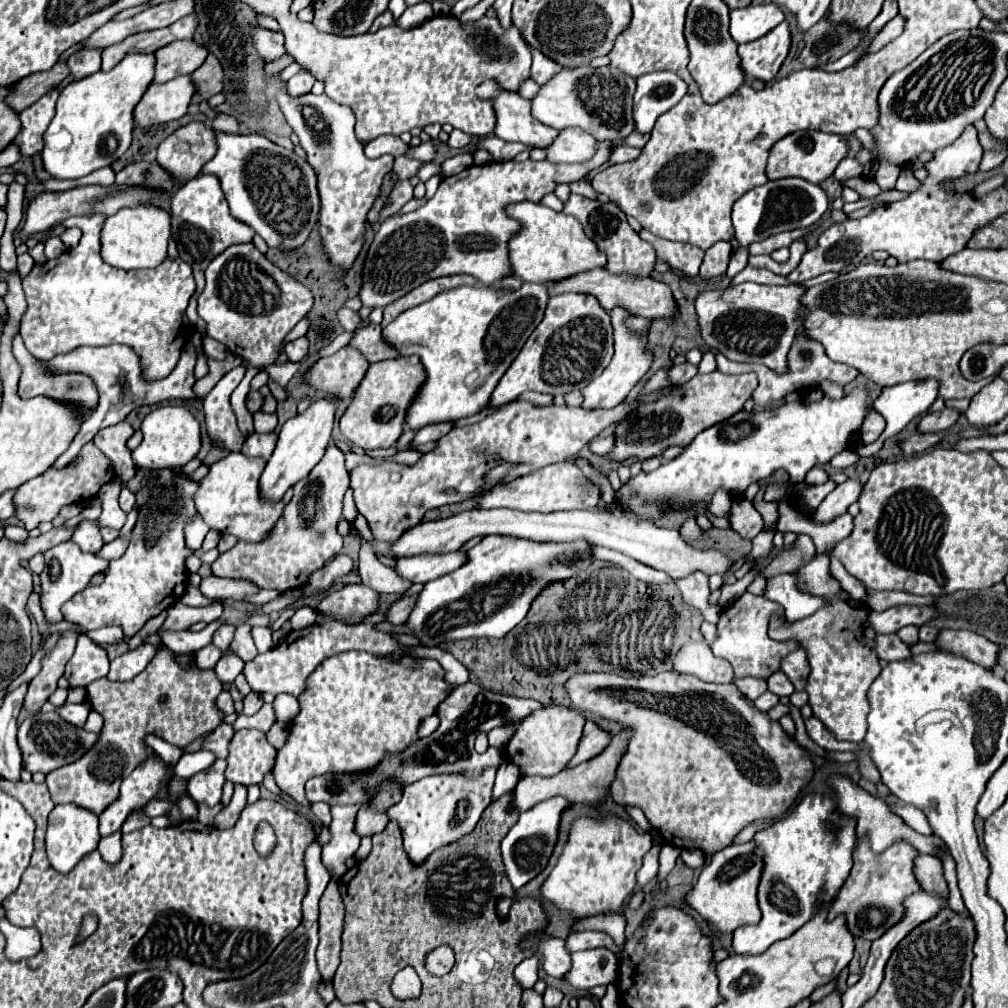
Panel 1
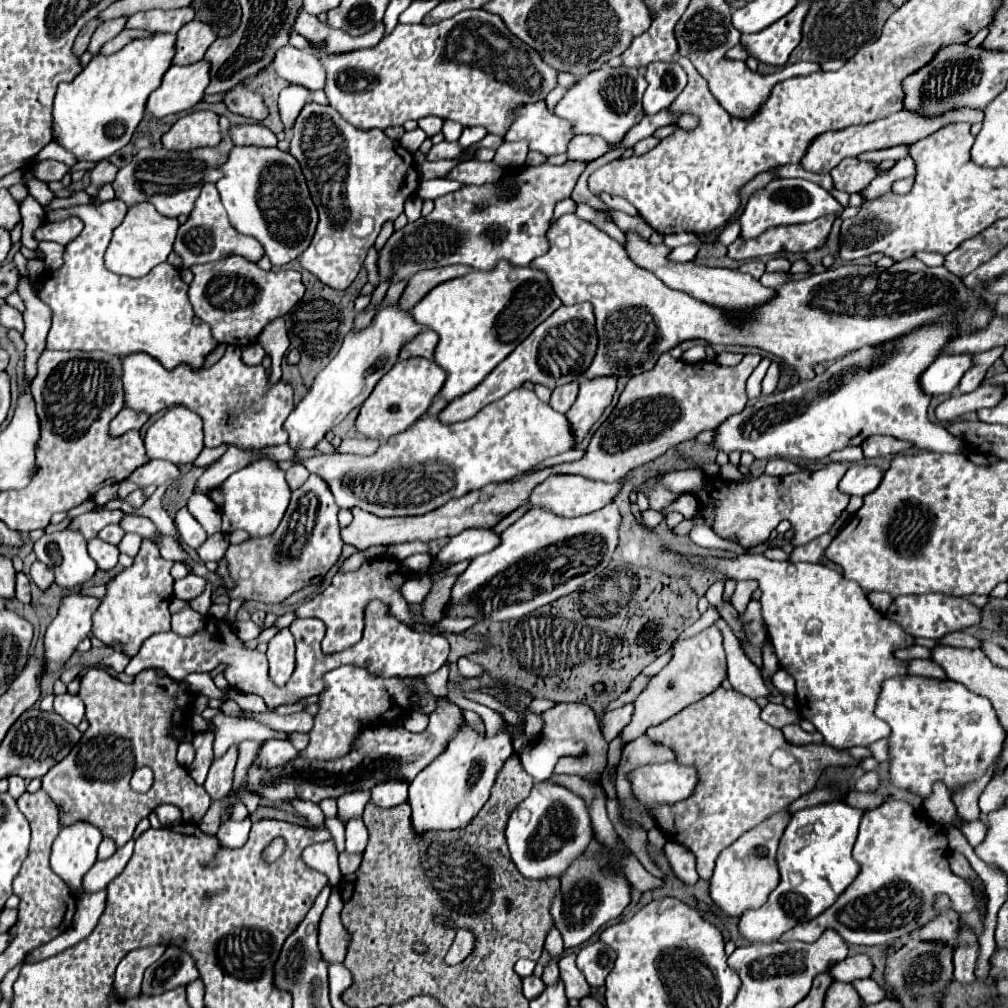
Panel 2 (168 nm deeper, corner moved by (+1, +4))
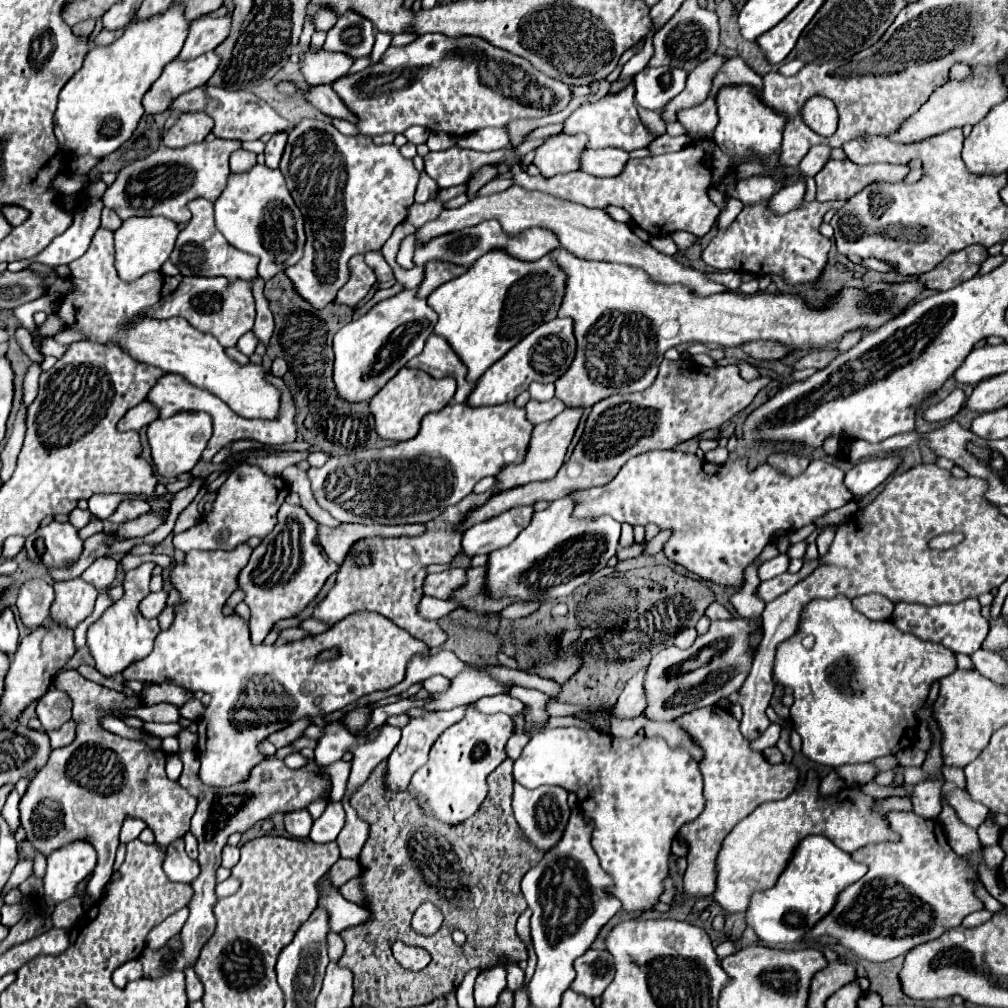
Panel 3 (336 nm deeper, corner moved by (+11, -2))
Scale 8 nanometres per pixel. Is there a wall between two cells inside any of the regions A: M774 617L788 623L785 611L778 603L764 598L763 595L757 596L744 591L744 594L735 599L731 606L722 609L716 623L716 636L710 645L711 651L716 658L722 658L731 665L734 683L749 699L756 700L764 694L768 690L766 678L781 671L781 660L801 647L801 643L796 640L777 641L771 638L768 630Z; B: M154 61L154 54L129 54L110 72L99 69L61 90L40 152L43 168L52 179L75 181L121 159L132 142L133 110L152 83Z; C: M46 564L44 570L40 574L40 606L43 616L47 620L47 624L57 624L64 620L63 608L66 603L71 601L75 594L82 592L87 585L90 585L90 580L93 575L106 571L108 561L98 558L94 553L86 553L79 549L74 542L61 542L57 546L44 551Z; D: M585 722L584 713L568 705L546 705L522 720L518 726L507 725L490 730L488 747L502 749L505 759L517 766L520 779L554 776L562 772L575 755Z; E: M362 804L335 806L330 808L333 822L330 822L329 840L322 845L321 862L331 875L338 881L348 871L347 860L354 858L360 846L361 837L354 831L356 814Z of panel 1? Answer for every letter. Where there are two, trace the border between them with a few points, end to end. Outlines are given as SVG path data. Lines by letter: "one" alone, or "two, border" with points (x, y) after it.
A: two, border (734, 679), (745, 676), (765, 679)
B: one
C: one
D: two, border (517, 726), (509, 738), (503, 749)
E: one

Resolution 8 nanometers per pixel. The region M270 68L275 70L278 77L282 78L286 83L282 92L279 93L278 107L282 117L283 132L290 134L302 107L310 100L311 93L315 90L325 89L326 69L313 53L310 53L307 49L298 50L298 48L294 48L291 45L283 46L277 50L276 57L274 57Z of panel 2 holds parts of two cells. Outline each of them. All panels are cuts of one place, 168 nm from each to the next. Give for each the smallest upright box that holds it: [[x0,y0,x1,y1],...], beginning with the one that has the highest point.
[[270,46,326,93],[278,84,311,134]]

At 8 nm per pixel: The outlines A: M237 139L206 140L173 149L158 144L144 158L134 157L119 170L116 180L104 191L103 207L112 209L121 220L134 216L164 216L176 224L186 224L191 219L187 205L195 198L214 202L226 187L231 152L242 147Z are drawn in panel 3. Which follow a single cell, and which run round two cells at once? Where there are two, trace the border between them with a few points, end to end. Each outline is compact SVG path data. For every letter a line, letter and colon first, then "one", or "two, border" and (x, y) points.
A: one

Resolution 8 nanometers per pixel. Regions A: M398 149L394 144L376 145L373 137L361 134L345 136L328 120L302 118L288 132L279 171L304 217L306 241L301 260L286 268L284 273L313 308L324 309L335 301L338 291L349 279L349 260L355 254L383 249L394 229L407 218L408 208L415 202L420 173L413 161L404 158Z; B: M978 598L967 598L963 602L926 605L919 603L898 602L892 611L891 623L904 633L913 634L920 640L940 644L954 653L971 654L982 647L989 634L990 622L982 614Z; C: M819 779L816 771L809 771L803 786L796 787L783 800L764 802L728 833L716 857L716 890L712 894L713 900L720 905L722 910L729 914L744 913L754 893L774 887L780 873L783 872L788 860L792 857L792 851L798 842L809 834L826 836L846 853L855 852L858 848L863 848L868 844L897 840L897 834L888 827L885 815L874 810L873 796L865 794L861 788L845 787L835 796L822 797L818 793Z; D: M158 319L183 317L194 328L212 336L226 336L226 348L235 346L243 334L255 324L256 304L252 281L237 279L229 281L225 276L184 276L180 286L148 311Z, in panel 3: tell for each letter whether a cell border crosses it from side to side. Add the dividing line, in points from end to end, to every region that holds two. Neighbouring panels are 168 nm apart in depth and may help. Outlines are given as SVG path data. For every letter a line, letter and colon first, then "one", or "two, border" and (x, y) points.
A: one
B: one
C: one
D: one

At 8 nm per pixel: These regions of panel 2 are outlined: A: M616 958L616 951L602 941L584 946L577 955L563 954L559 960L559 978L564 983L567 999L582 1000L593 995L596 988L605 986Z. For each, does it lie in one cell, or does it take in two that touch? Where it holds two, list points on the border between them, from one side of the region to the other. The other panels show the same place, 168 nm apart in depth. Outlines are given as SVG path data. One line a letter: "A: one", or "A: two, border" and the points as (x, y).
A: two, border (576, 955), (574, 958), (576, 966), (587, 983), (594, 989)

